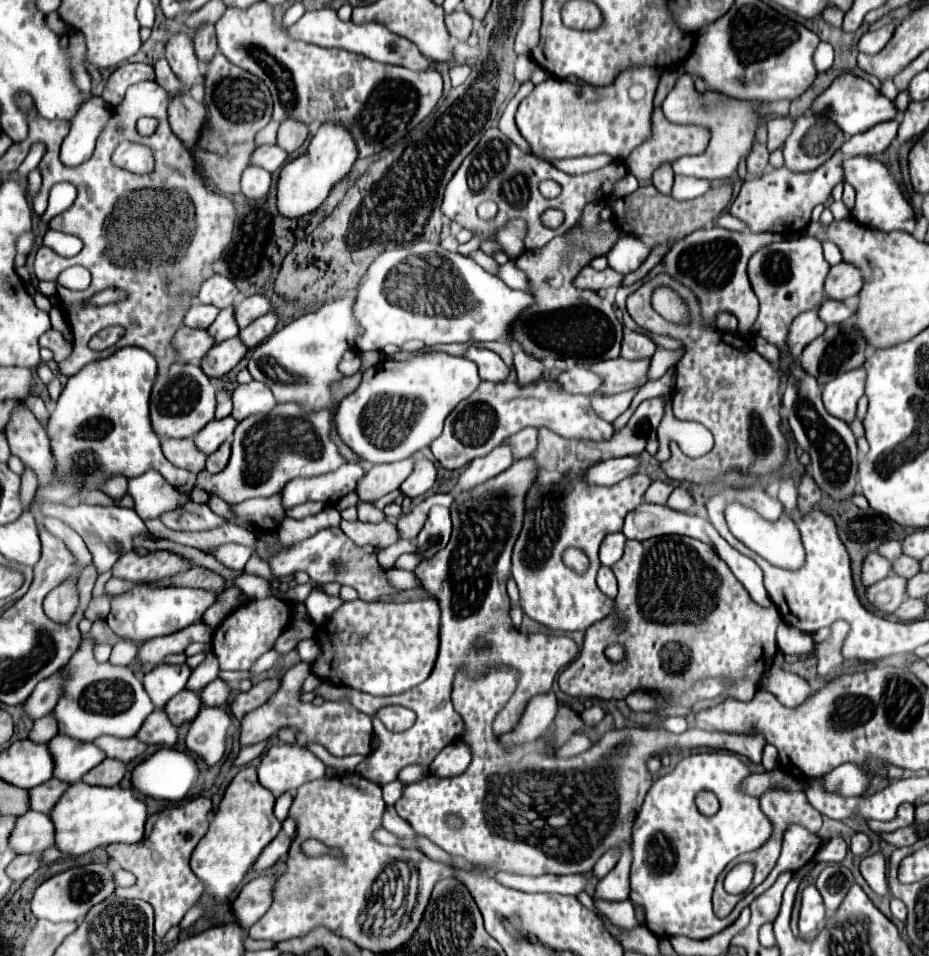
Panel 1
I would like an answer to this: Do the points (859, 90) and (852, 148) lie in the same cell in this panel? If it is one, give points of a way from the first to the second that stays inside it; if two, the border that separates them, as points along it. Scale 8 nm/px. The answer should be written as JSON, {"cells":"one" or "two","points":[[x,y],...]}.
{"cells":"two","points":[[847,138],[866,132],[867,130],[873,128],[873,126],[876,126],[881,122],[887,122],[887,120],[894,120],[896,118],[899,118]]}

